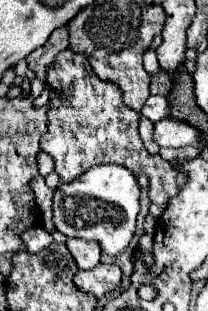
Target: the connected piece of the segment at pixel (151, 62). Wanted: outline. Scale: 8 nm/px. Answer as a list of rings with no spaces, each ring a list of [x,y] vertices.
[[[147,49],[147,53],[145,53],[145,57],[143,57],[143,67],[145,67],[145,71],[147,73],[159,73],[159,61],[157,61],[157,57],[155,57],[155,51],[153,49]]]

